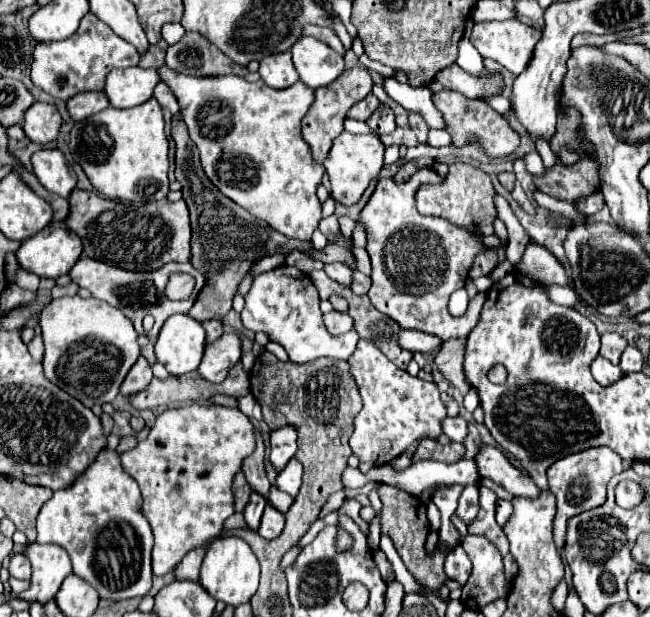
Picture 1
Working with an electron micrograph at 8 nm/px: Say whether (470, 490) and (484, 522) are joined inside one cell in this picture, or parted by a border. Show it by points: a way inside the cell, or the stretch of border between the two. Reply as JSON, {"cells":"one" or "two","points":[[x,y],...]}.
{"cells":"two","points":[[468,524],[471,521],[473,521],[473,519],[477,516],[477,513],[480,509],[480,493],[478,492],[479,485]]}

